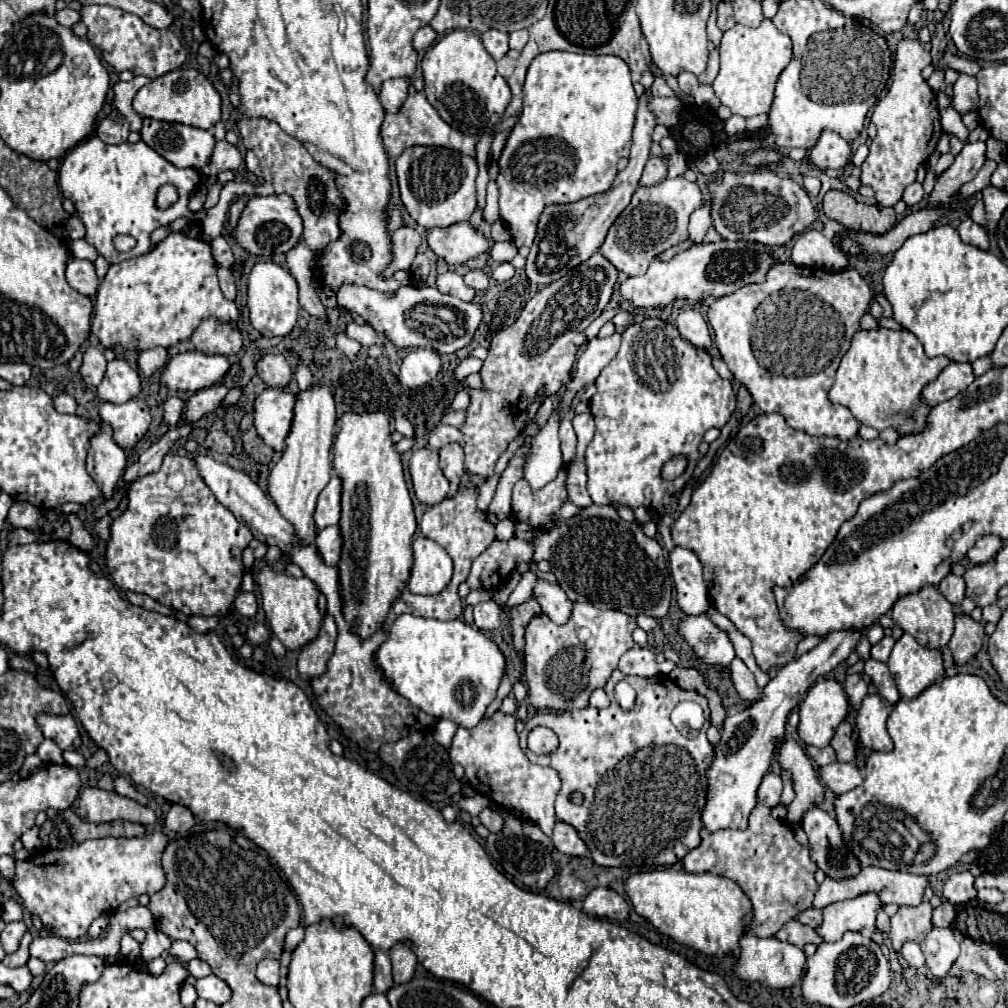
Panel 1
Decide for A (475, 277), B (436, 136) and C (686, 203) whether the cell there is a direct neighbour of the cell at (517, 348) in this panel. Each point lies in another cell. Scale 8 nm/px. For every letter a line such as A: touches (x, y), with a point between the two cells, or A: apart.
A: apart
B: apart
C: touches (608, 261)

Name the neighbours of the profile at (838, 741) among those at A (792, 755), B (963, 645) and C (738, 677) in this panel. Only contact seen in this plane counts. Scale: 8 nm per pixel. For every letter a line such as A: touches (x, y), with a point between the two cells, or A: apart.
A: apart
B: apart
C: apart

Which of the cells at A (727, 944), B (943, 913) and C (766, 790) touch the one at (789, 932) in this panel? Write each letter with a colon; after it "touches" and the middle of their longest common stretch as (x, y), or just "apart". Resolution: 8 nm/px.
A: apart
B: apart
C: apart

